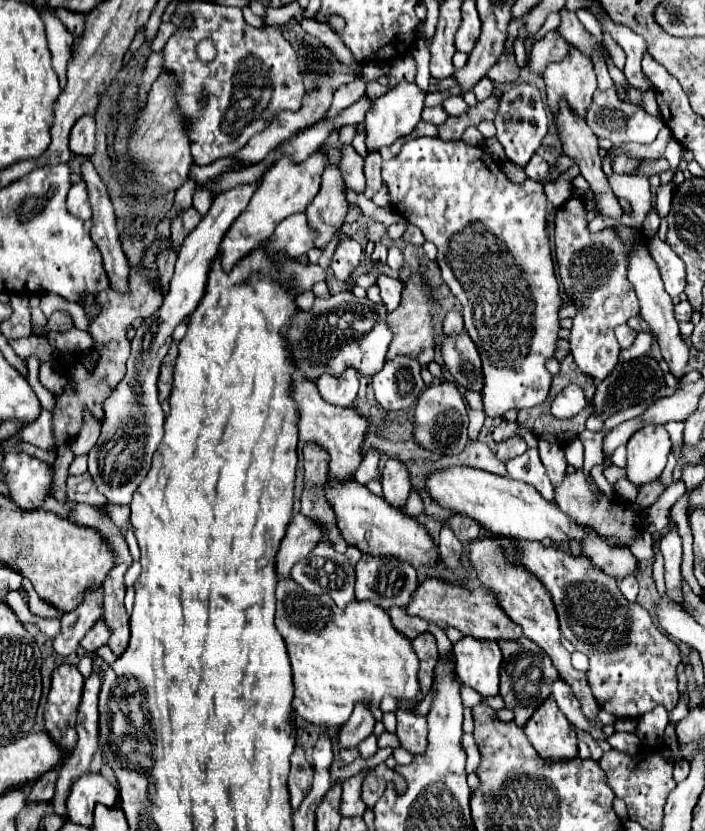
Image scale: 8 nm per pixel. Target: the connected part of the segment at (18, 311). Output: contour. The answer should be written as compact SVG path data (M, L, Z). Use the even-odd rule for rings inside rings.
M11 296L11 306L13 306L13 314L11 318L7 318L5 322L1 322L1 332L5 334L7 340L13 338L23 338L23 336L31 336L31 312L27 308L27 296Z

